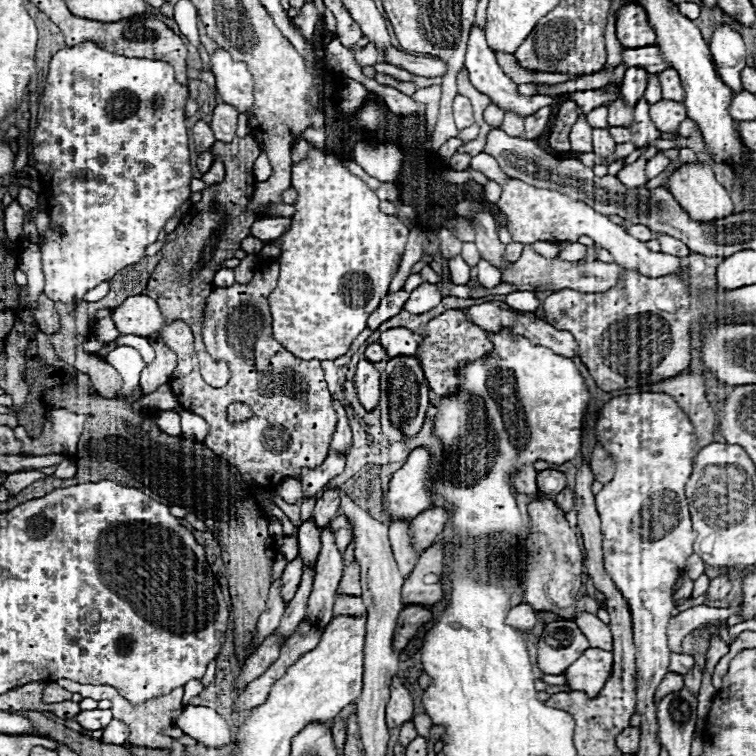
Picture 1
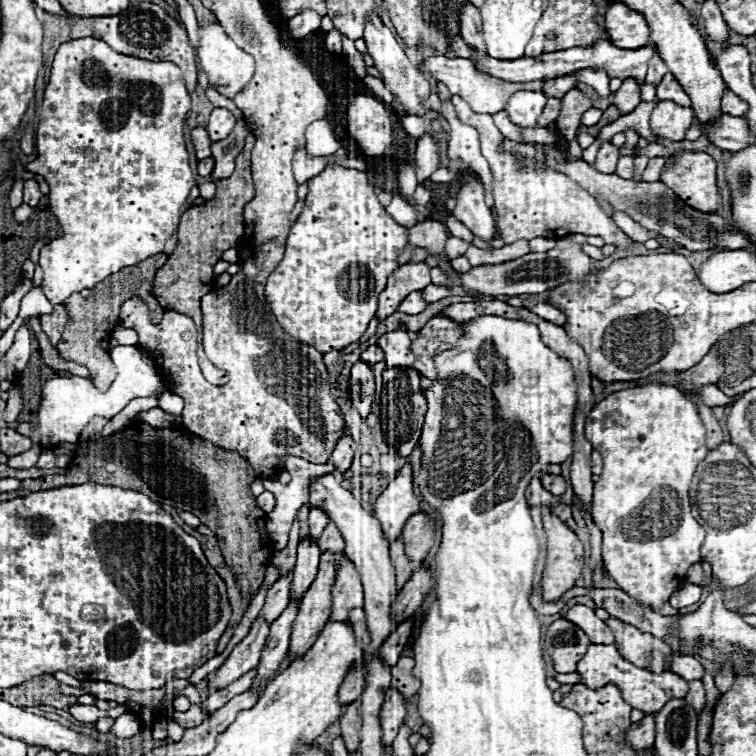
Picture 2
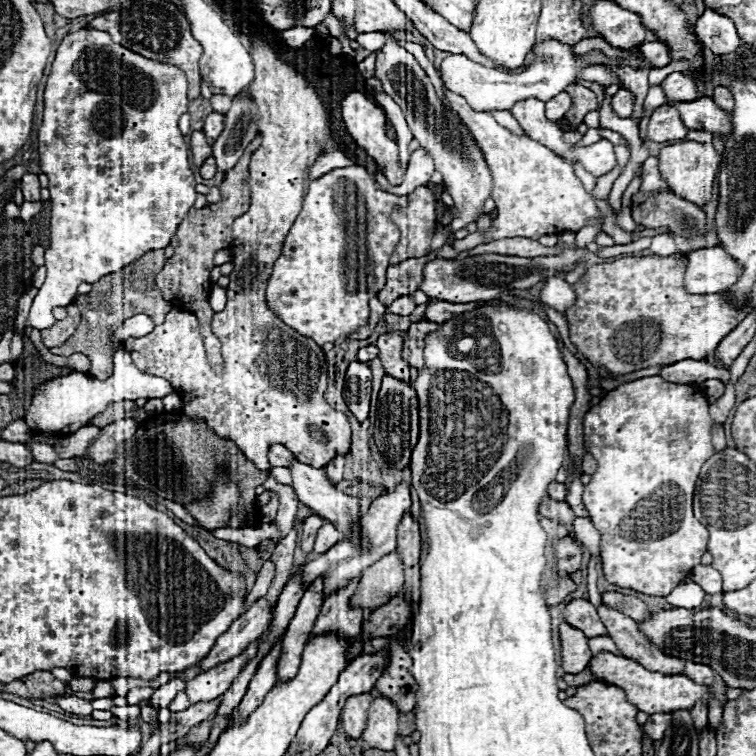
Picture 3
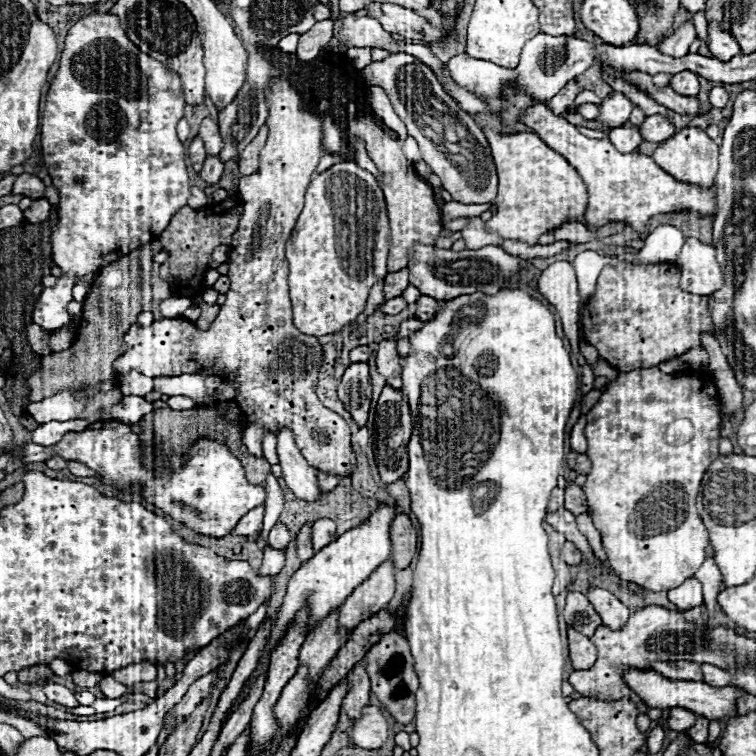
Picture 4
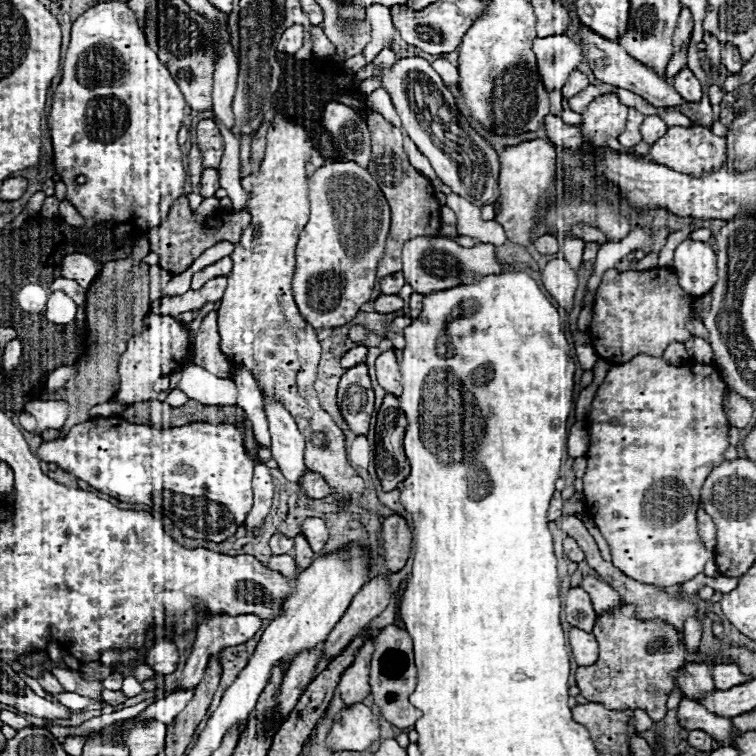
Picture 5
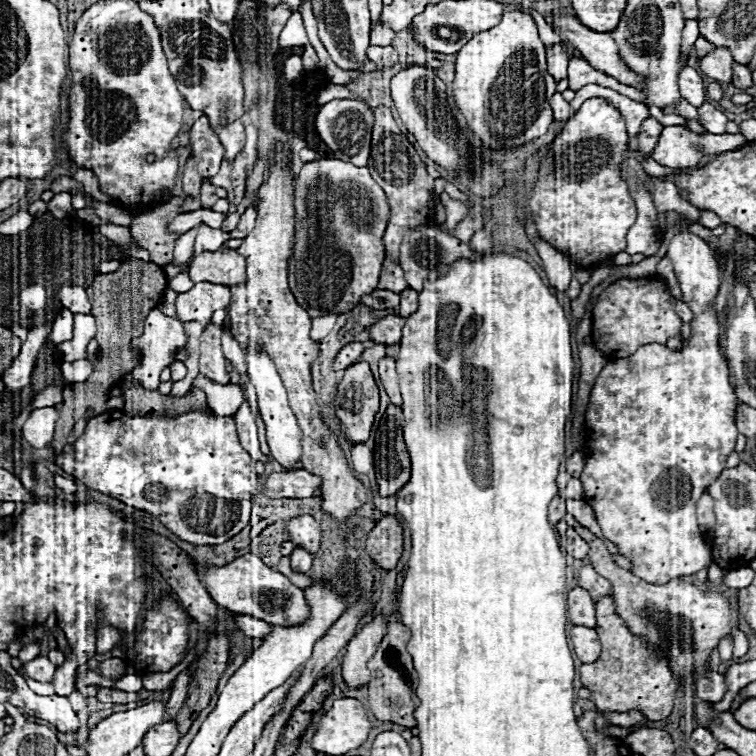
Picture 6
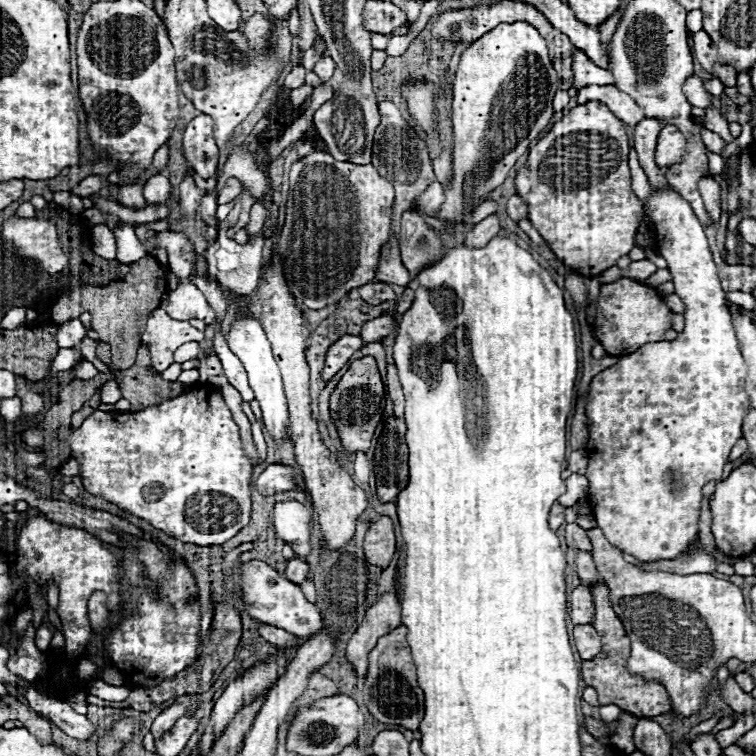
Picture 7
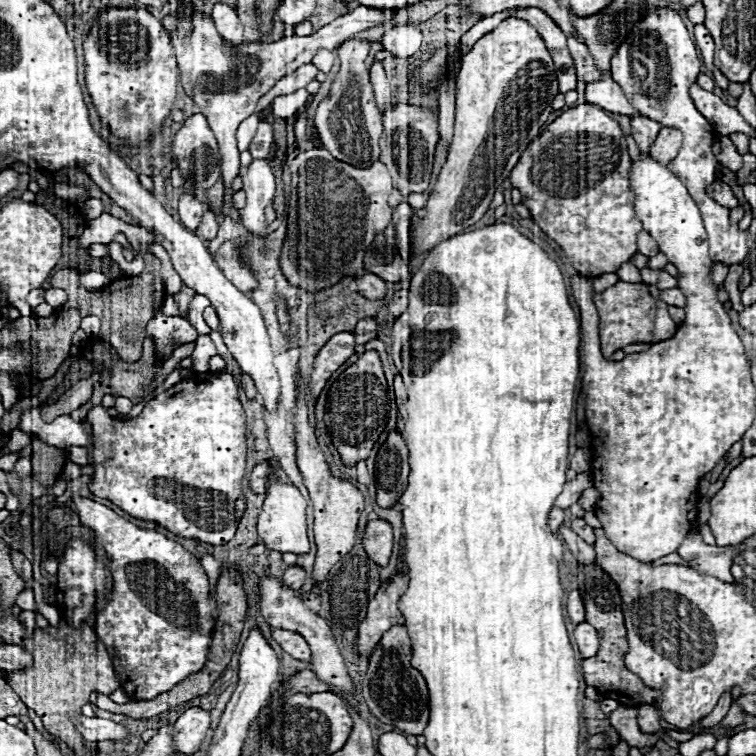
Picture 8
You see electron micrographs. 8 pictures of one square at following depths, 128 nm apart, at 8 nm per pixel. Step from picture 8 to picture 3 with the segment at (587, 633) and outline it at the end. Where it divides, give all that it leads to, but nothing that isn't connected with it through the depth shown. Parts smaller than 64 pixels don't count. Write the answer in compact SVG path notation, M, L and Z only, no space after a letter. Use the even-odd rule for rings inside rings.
M568 622L560 624L560 644L562 644L562 666L568 674L582 672L588 668L592 660L592 652L588 648L588 638L572 628Z

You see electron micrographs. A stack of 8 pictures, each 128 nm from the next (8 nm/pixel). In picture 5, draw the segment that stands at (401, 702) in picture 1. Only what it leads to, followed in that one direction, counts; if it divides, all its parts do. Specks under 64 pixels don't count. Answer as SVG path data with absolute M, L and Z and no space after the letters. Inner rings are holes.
M352 704L338 712L338 718L328 732L324 746L334 752L342 750L362 752L378 738L378 734L380 734L378 716L374 722L374 714L368 706Z

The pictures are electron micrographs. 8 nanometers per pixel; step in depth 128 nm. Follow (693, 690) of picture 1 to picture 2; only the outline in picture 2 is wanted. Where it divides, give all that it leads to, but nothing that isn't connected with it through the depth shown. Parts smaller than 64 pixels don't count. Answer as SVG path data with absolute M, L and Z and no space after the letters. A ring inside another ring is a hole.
M700 680L690 682L690 692L686 696L686 702L696 710L696 714L700 714L706 706L706 698L704 698L704 686Z

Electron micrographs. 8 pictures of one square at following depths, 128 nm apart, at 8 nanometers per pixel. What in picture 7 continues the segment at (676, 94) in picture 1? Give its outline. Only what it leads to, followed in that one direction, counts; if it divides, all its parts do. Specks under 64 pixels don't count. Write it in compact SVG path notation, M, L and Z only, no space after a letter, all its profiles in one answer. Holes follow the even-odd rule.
M692 76L690 80L686 80L686 84L684 84L684 94L686 94L688 102L690 102L692 106L696 106L696 108L706 110L706 108L712 106L712 94L708 94L708 92L704 90L702 80L700 80L698 76Z

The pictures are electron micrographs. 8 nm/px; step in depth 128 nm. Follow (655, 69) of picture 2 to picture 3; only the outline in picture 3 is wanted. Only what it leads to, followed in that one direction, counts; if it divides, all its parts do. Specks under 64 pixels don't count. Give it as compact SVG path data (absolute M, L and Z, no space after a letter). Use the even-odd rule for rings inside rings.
M648 42L642 46L644 50L644 56L652 62L654 68L662 68L666 66L670 60L672 60L672 54L670 54L670 48L664 44L664 42Z

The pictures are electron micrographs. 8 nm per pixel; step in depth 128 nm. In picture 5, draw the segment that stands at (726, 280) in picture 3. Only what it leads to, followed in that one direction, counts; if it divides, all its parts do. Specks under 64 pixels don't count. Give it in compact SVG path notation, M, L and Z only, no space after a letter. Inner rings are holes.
M684 240L674 252L674 272L678 274L680 288L690 296L708 294L716 276L716 254L714 250L698 240Z

